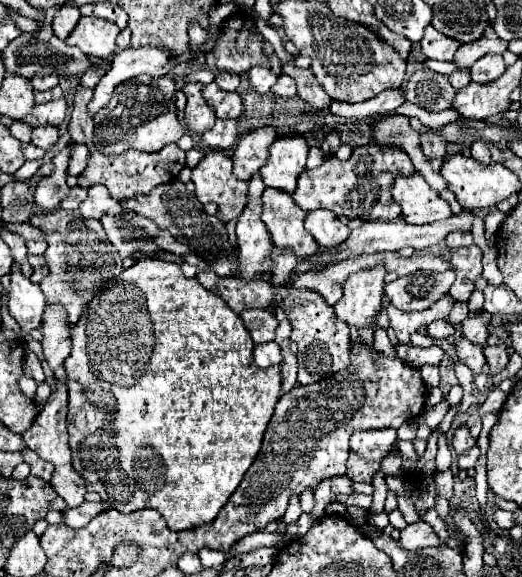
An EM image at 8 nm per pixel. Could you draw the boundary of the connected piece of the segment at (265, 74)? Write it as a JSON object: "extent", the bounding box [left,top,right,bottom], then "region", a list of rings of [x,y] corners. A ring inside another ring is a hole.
{"extent":[248,65,278,93],"region":[[[256,65],[256,67],[252,67],[252,69],[248,71],[248,79],[250,79],[250,85],[252,85],[254,91],[258,91],[258,93],[268,93],[270,87],[276,83],[278,75],[274,75],[272,69],[258,67],[258,65]]]}

